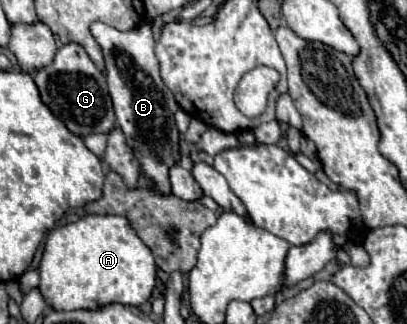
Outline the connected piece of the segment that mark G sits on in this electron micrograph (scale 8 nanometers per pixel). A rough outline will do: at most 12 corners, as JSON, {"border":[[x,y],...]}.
{"border":[[77,43],[33,75],[41,101],[77,137],[109,133],[103,73]]}

